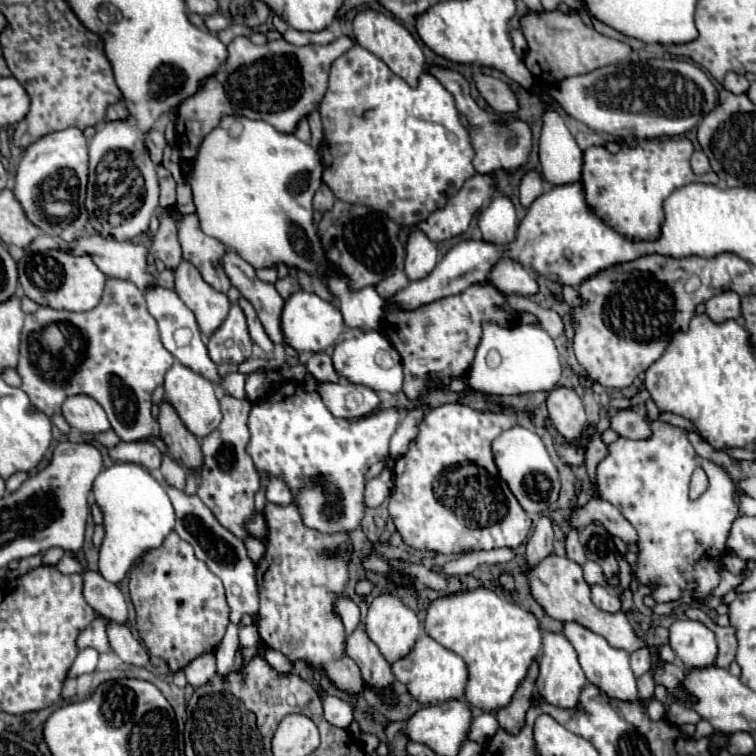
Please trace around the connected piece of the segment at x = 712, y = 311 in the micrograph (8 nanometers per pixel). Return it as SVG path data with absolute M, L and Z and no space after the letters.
M731 290L713 296L711 300L705 302L705 306L707 306L707 316L717 324L721 324L725 320L735 320L741 314L739 312L739 296Z

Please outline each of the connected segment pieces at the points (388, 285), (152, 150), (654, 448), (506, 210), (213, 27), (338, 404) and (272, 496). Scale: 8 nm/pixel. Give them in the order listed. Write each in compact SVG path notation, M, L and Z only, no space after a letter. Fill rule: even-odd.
M397 270L393 276L385 278L385 280L377 286L377 292L379 292L381 298L387 300L387 298L391 298L395 292L403 290L407 284L409 284L409 278L405 276L405 272L403 272L403 270Z
M159 130L147 132L145 144L147 144L147 150L149 150L151 160L153 160L155 164L159 164L161 158L163 158L163 148L165 148L165 136L163 136L163 132L159 132Z
M651 422L651 428L653 436L647 440L619 438L609 446L609 456L597 466L599 496L617 506L623 512L623 516L635 526L639 534L639 560L635 576L643 584L659 584L653 592L653 598L657 602L677 600L681 596L681 588L689 580L697 582L697 596L707 596L719 584L721 578L721 556L725 554L725 540L733 520L739 516L735 504L735 494L739 490L719 466L695 454L693 446L689 444L681 428L675 428L667 422ZM695 468L705 470L709 478L709 488L697 500L689 500L689 484Z
M505 196L493 198L491 204L479 214L479 230L483 232L483 240L487 242L511 242L517 230L517 214L513 202Z
M213 14L209 18L205 18L205 24L211 32L219 32L223 28L227 28L231 23L231 19L223 14Z
M319 384L319 394L333 416L361 418L379 408L375 390L361 384Z
M273 478L267 484L265 498L267 498L267 502L273 502L273 504L289 504L293 500L293 494L291 494L291 490L287 488L287 484L283 480Z

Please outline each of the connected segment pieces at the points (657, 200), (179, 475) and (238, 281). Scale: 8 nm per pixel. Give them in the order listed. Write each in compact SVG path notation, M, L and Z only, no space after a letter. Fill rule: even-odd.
M687 138L681 140L645 140L637 148L623 148L617 154L611 154L605 146L591 146L583 152L583 176L581 184L585 190L587 204L593 208L595 214L599 214L611 228L625 234L631 240L655 240L659 236L659 228L663 222L663 200L677 188L691 184L691 182L707 182L717 184L719 176L715 172L697 176L691 166L689 158L693 154L693 144Z
M149 438L151 442L155 442L155 446L163 452L163 464L159 468L161 476L165 478L165 484L167 486L173 486L177 490L183 490L185 488L185 478L187 478L187 470L181 468L177 462L173 462L169 456L167 456L167 446L159 440L159 438Z
M227 250L223 254L223 270L231 280L231 286L235 286L241 292L241 296L251 302L269 338L273 342L281 342L291 356L297 356L297 352L285 344L281 334L279 316L285 300L279 296L275 286L259 280L255 274L255 268L249 262L245 262L235 250Z

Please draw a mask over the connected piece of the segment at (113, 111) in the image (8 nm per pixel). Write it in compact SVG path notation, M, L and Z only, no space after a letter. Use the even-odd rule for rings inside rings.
M117 102L117 104L109 106L109 112L107 112L109 120L125 120L127 116L129 116L129 112L127 112L127 106L123 102Z

